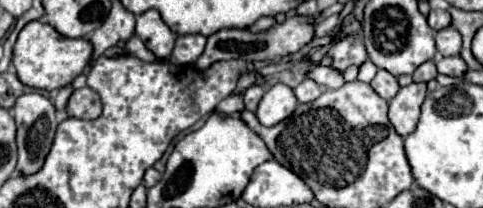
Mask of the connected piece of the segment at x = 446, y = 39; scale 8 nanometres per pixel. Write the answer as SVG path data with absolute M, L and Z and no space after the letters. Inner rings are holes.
M453 26L439 30L435 40L437 40L437 52L441 56L457 56L461 50L461 34Z

